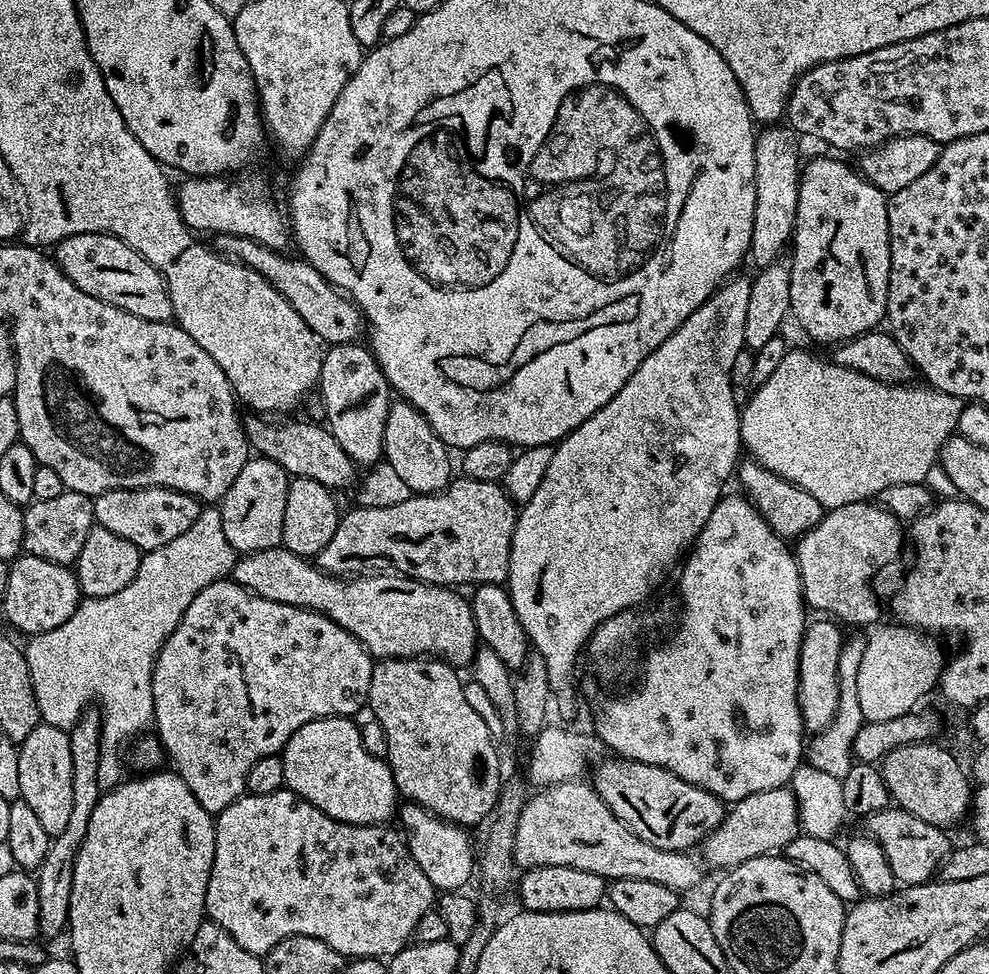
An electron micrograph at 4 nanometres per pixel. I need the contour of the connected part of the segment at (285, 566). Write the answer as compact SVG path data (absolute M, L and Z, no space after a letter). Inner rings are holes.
M283 546L243 553L232 567L230 576L238 586L250 590L255 596L270 598L270 602L282 602L286 606L308 608L330 618L342 626L342 630L354 634L354 638L358 638L377 661L435 658L453 666L468 666L476 656L478 637L471 603L456 593L459 591L443 584L421 584L399 574L361 574L355 578L332 576Z

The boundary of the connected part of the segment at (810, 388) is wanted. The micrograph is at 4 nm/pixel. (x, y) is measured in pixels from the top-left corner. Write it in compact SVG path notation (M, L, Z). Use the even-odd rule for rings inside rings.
M788 350L782 362L775 367L774 374L771 374L766 382L752 392L754 394L749 398L748 405L746 403L743 405L740 414L741 445L746 449L747 455L756 463L766 466L766 470L786 478L786 482L790 482L802 490L814 494L814 498L818 498L818 502L825 510L846 506L855 500L863 500L868 494L864 492L878 494L882 490L886 490L886 486L902 486L903 483L924 484L928 480L926 478L931 474L932 468L934 472L937 467L941 446L957 431L959 415L962 414L966 404L959 396L951 396L942 390L927 386L915 388L914 385L915 383L912 382L888 384L886 381L876 381L872 377L867 377L866 374L856 373L854 370L843 368L828 360L827 362L819 360L818 357L811 356L808 352Z

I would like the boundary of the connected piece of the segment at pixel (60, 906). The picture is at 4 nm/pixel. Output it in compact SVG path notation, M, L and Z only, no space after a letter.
M86 710L78 722L68 732L70 738L70 762L74 768L74 810L70 810L70 822L62 834L51 837L46 858L42 858L38 875L38 926L39 935L45 941L55 936L63 937L68 926L70 910L70 890L74 886L74 866L86 838L86 826L90 826L90 814L98 806L102 790L98 786L98 762L100 761L100 714L96 710Z

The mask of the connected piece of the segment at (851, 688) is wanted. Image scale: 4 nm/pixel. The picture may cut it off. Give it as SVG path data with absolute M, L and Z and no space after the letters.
M858 636L845 639L844 649L838 658L838 686L840 697L838 698L838 710L834 718L825 726L821 732L815 733L806 744L806 763L814 766L814 770L822 770L833 778L843 780L844 775L852 769L854 757L852 754L852 743L858 738L858 730L866 723L862 709L858 706L857 675L858 666L861 665L865 637Z

